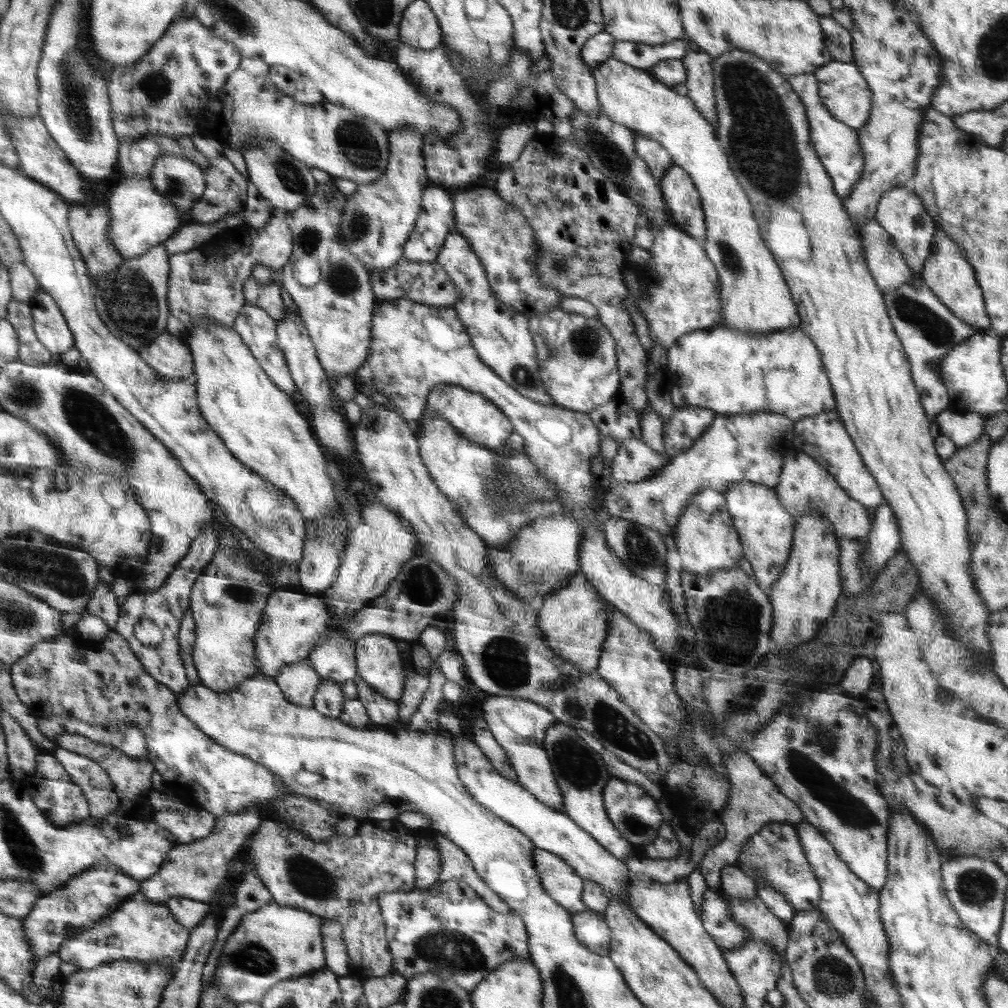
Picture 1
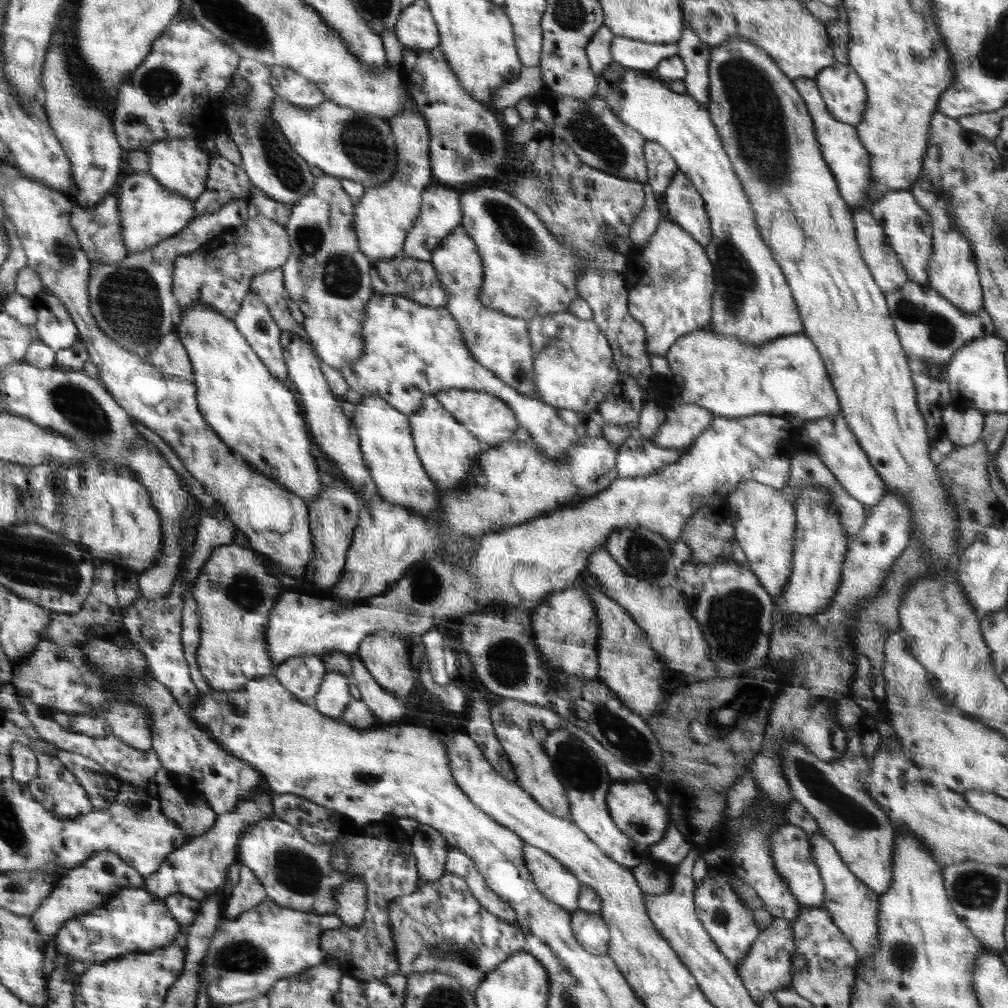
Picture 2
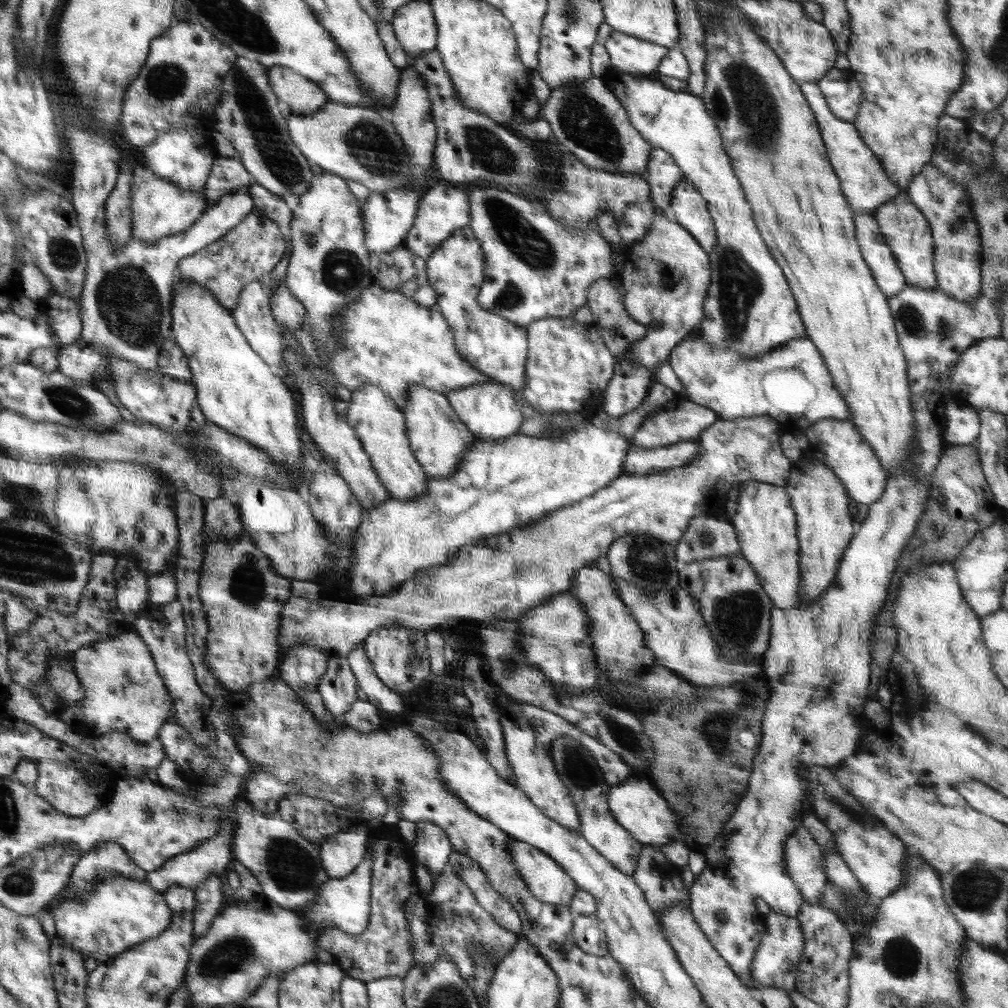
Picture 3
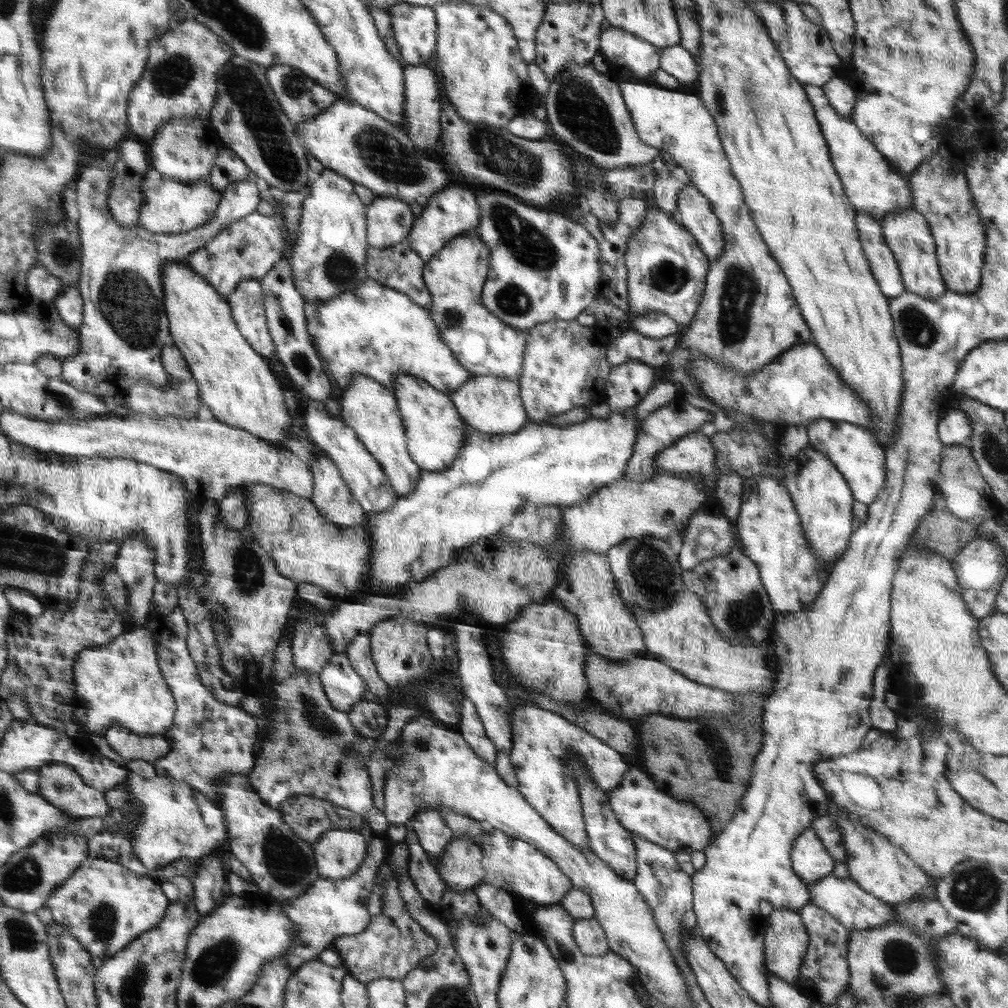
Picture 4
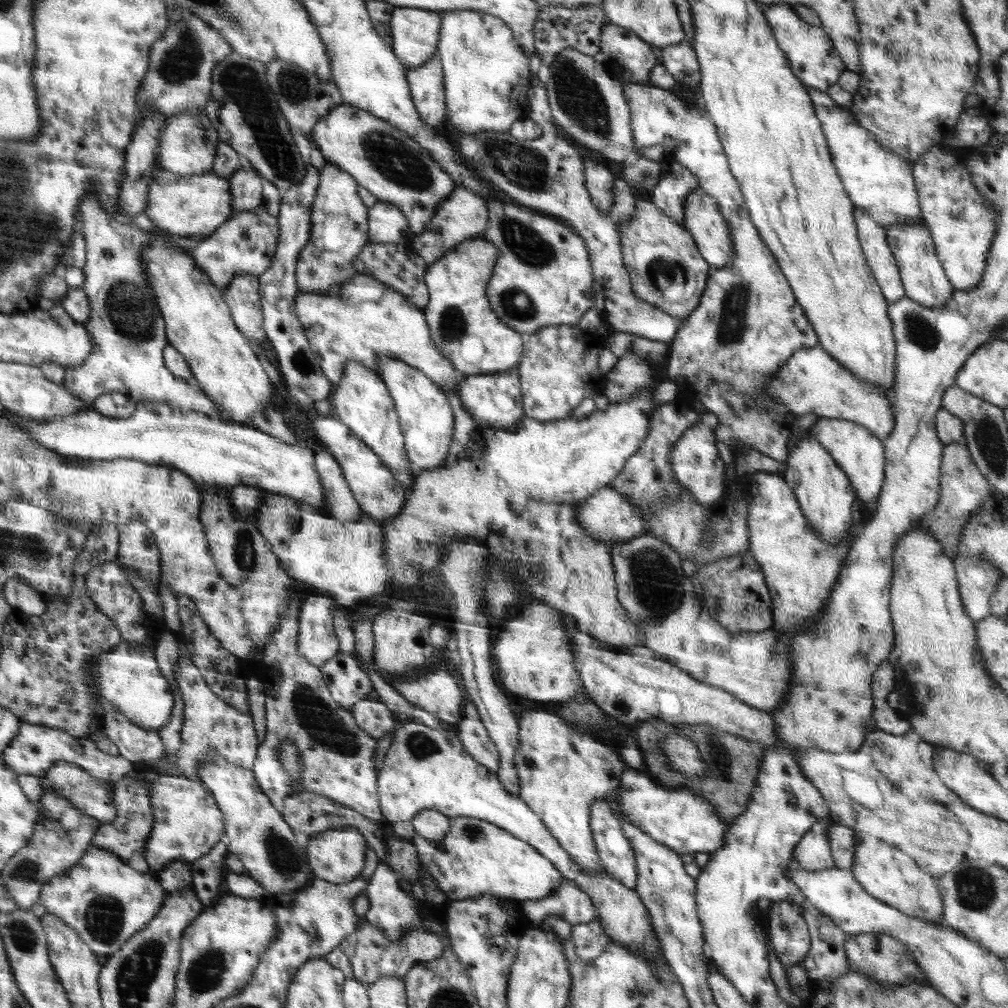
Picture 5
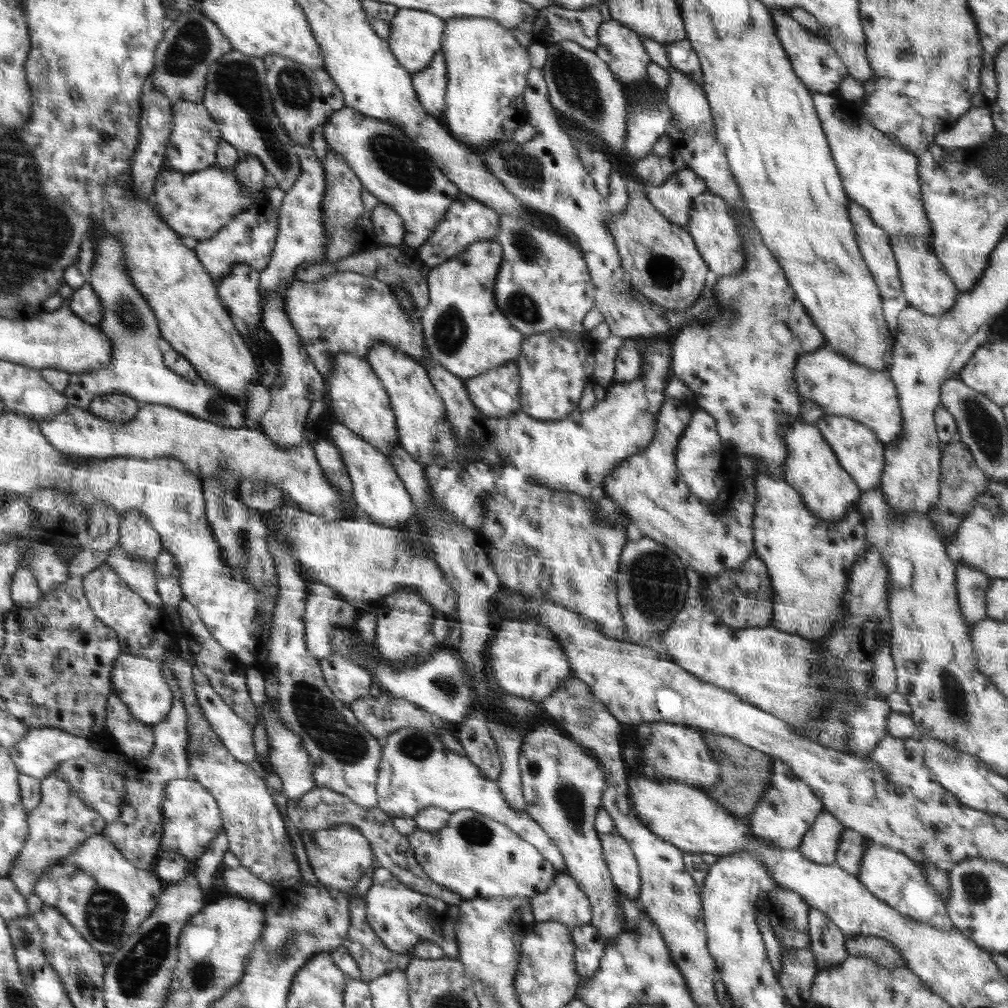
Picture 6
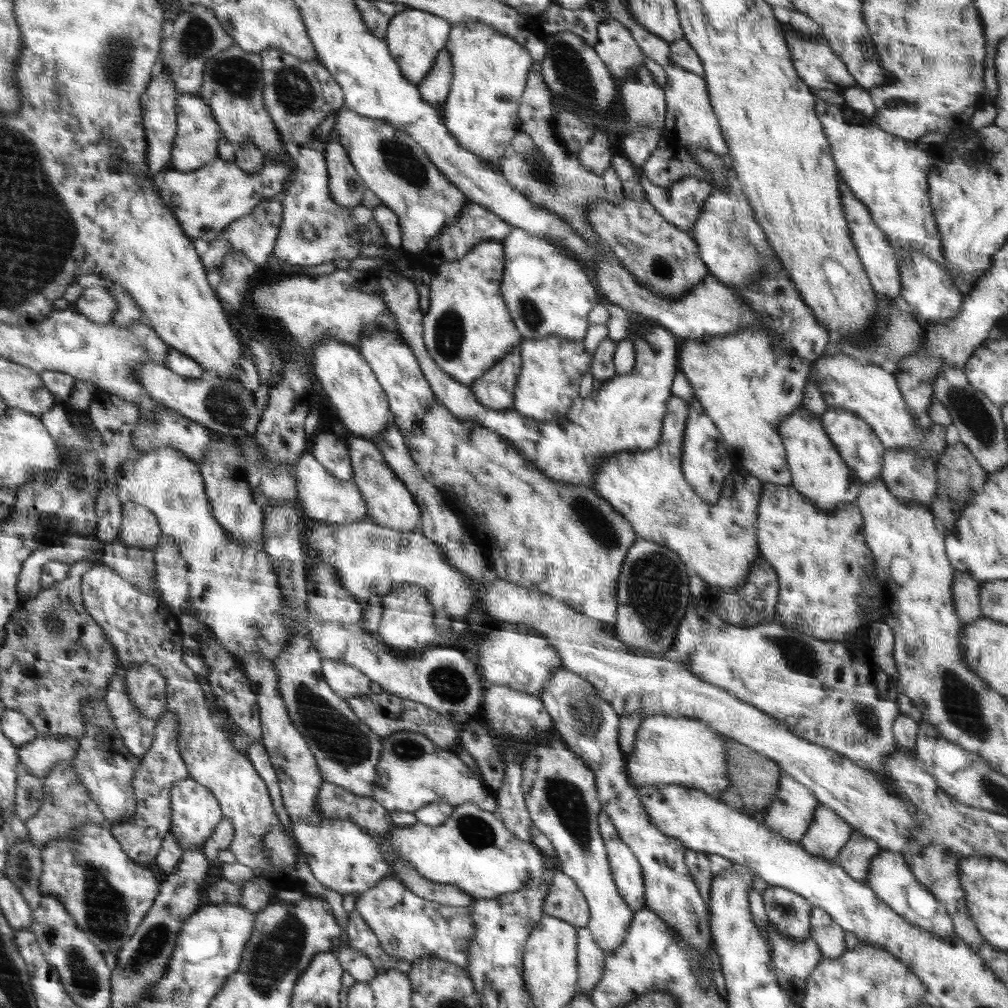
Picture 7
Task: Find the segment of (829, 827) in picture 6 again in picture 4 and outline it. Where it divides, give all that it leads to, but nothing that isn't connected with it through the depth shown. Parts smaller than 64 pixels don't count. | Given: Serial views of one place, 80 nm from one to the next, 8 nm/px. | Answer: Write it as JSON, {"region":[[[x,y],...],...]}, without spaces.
{"region":[[[808,827],[794,840],[790,861],[794,875],[805,884],[812,884],[833,872],[836,862],[828,854],[813,828]]]}

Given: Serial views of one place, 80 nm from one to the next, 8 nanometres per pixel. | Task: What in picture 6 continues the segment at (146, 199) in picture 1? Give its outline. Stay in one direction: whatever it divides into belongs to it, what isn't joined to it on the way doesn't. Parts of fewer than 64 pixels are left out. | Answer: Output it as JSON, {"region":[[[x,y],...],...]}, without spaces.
{"region":[[[215,165],[192,173],[161,171],[154,179],[153,198],[165,224],[180,236],[191,236],[198,241],[212,239],[225,224],[260,200],[241,187],[236,172]]]}

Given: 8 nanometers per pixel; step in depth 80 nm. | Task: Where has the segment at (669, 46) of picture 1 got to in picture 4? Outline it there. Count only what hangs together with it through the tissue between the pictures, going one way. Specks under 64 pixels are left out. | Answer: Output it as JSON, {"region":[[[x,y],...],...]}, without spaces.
{"region":[[[612,26],[608,27],[601,34],[599,52],[605,56],[608,64],[614,64],[616,68],[620,68],[622,71],[626,70],[626,72],[628,72],[624,72],[624,74],[626,74],[626,77],[627,74],[630,74],[632,78],[640,78],[640,80],[651,79],[654,72],[657,72],[659,70],[662,55],[662,51],[657,45],[650,44],[649,41],[643,40],[642,37],[636,36],[634,33],[626,32],[625,30]]]}

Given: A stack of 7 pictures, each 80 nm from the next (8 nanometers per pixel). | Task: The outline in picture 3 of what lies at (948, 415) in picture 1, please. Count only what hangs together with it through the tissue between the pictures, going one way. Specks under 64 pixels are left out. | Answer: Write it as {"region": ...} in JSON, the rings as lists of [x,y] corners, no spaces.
{"region":[[[949,401],[944,409],[946,420],[943,427],[943,440],[953,445],[974,444],[980,433],[980,419],[972,407],[961,407]]]}

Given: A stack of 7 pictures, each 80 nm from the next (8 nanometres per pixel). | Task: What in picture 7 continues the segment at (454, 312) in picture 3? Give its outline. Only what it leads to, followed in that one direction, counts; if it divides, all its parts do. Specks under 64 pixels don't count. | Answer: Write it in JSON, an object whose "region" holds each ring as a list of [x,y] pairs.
{"region":[[[482,241],[462,258],[432,270],[430,308],[424,314],[425,347],[450,377],[470,386],[524,339],[502,295],[505,248],[499,241]]]}

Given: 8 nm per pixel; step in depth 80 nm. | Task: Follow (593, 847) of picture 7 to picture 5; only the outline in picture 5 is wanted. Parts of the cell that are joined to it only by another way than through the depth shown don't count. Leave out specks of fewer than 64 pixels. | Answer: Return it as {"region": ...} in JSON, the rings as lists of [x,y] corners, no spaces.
{"region":[[[533,710],[520,714],[518,720],[521,722],[521,746],[517,750],[516,764],[521,779],[521,800],[541,817],[546,828],[557,837],[582,870],[590,874],[604,872],[605,868],[593,840],[590,808],[597,802],[608,800],[618,788],[625,766],[620,754],[617,749],[609,748],[609,745],[594,740],[593,736],[588,736],[585,732],[574,732],[574,728],[568,726],[557,713]]]}

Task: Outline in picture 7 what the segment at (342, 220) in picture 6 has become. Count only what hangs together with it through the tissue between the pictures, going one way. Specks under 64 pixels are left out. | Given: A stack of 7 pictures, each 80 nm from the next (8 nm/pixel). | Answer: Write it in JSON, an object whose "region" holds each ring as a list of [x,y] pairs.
{"region":[[[332,130],[325,152],[329,197],[342,208],[356,208],[361,204],[368,188],[352,163],[348,149],[340,143],[338,138],[340,138],[338,133]]]}

